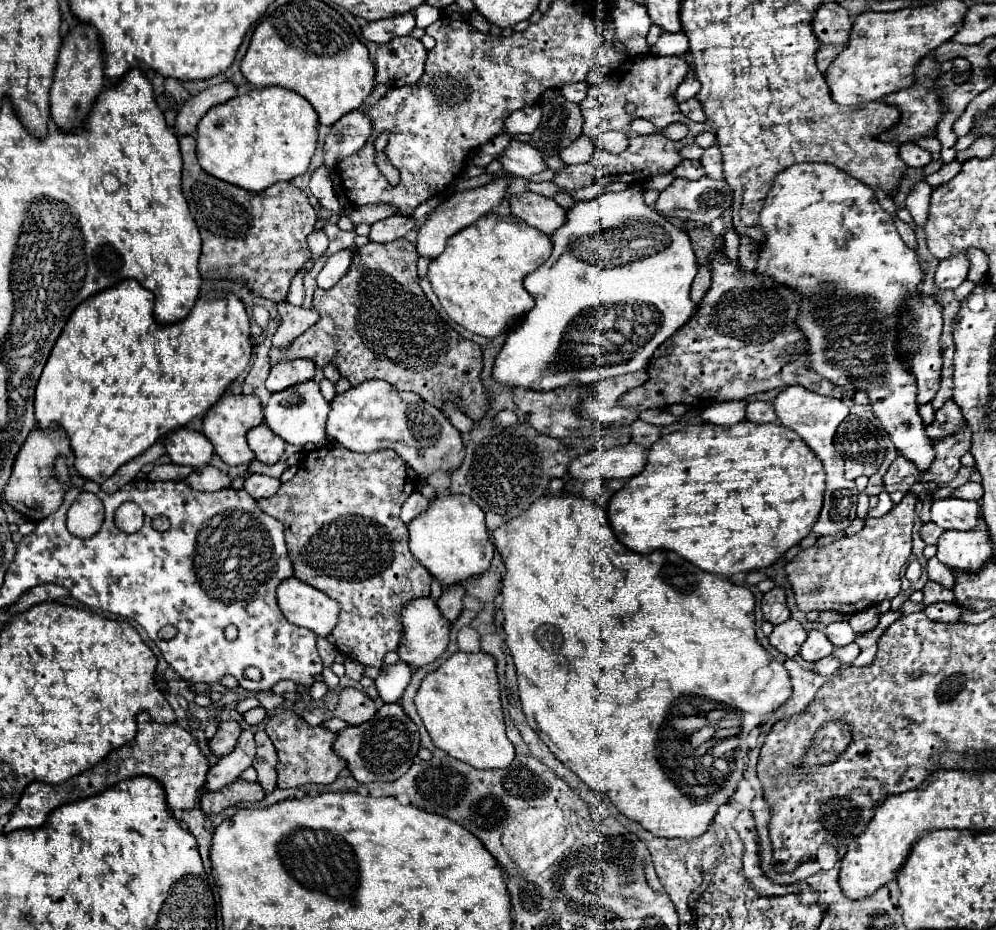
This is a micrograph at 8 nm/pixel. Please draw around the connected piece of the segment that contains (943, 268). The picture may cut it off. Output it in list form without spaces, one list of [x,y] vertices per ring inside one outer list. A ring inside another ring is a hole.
[[[964,251],[956,253],[950,259],[944,259],[938,263],[934,273],[934,285],[938,289],[956,289],[968,273],[968,261],[964,257]]]

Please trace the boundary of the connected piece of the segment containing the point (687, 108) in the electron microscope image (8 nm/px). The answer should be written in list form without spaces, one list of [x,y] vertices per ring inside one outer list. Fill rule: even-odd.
[[[688,99],[688,101],[680,103],[680,109],[682,109],[682,113],[684,113],[690,121],[706,121],[702,103],[700,103],[698,99]]]

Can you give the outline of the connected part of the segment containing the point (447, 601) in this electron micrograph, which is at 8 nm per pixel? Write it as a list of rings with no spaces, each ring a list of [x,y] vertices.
[[[450,587],[450,591],[442,591],[442,597],[438,599],[438,607],[442,611],[442,615],[448,621],[454,621],[460,611],[462,611],[462,597],[464,597],[464,587]]]

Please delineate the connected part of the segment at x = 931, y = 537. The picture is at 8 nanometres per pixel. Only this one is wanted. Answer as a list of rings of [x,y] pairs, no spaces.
[[[926,523],[926,525],[922,527],[920,535],[922,535],[924,543],[928,543],[928,545],[936,545],[938,539],[940,539],[940,535],[942,535],[942,527],[938,527],[936,523]]]

